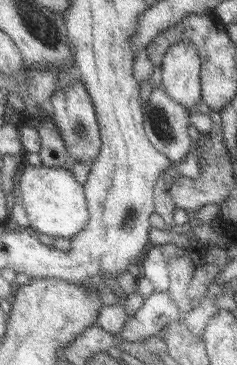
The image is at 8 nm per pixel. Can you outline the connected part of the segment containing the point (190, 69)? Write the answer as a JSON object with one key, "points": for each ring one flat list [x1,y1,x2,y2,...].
{"points":[[186,40,171,45,160,63,160,86,171,100,189,112,196,110,201,101,200,64,195,48]]}

